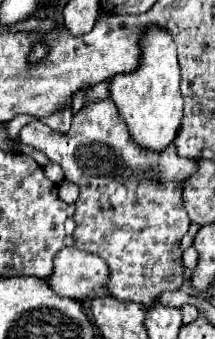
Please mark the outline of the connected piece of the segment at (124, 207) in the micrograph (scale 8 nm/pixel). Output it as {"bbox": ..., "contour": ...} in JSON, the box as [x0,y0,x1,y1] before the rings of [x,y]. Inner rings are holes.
{"bbox":[20,98,198,308],"contour":[[[110,98],[88,104],[78,114],[74,114],[68,134],[58,134],[34,118],[22,126],[20,140],[44,152],[52,162],[58,162],[64,170],[64,178],[80,186],[80,198],[76,200],[76,212],[72,216],[76,222],[76,230],[72,234],[74,246],[84,252],[98,254],[108,264],[110,276],[106,288],[110,296],[122,302],[140,302],[150,308],[164,290],[178,290],[182,286],[184,268],[178,246],[190,226],[190,218],[182,204],[182,182],[196,172],[198,160],[180,158],[174,144],[170,144],[170,148],[160,154],[150,150],[146,152],[144,148],[136,146]],[[142,188],[152,194],[140,194]]]}

